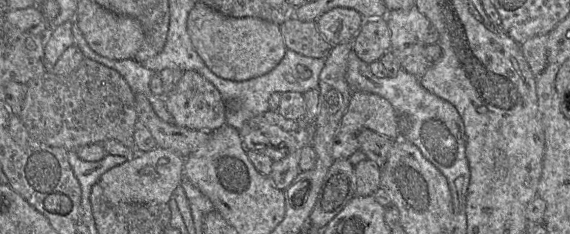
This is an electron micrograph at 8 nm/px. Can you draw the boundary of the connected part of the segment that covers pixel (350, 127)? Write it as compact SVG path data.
M352 92L348 109L342 117L333 143L334 160L348 159L355 151L360 150L357 136L364 129L398 139L399 116L391 103L380 95Z

